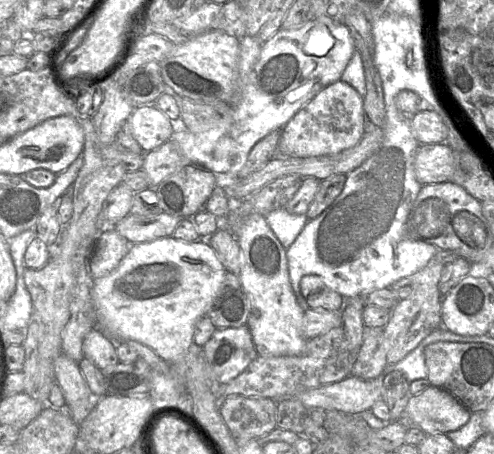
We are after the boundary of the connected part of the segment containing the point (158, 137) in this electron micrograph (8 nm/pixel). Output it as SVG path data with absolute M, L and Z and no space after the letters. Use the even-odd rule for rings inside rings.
M136 107L127 121L143 153L152 151L170 140L174 132L175 121L170 120L158 107Z

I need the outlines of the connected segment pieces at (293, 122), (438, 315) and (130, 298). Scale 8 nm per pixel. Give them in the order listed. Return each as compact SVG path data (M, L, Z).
M342 79L326 86L282 128L278 149L294 158L335 154L355 146L366 130L364 98Z
M432 258L428 264L411 276L403 277L391 285L400 301L394 306L391 317L384 327L387 365L402 360L419 343L442 325L442 295L439 283L445 265Z
M171 236L131 244L127 254L111 273L93 281L92 300L97 313L97 327L111 338L124 342L137 341L148 346L170 364L177 362L194 343L195 325L213 306L224 286L226 272L208 239L187 242Z

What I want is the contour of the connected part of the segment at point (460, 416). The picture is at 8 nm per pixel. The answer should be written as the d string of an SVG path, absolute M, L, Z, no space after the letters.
M430 385L409 397L405 413L426 434L447 434L464 426L473 412L448 390Z

